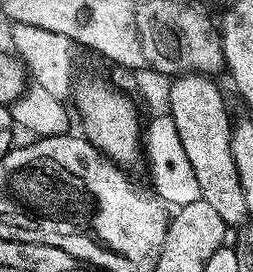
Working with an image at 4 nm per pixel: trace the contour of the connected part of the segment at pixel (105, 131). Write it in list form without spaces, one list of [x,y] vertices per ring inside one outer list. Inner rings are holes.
[[[92,79],[75,88],[76,111],[80,114],[80,123],[84,126],[83,138],[104,154],[105,159],[114,163],[129,165],[128,163],[141,162],[142,159],[142,121],[136,117],[136,107],[131,103],[129,96],[117,93],[111,82],[99,83]]]

